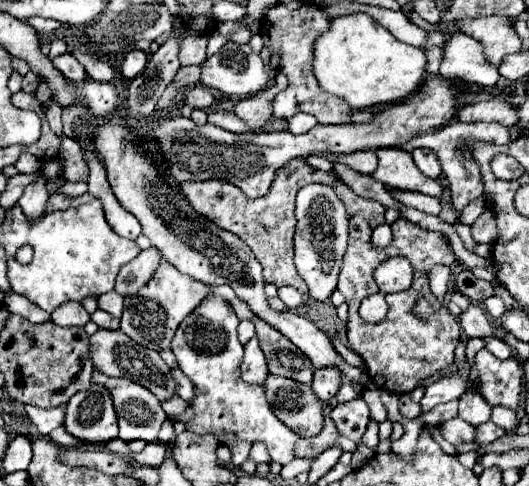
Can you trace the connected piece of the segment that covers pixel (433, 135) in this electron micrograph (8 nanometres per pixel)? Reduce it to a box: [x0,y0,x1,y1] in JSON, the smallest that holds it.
[399,122,511,210]

